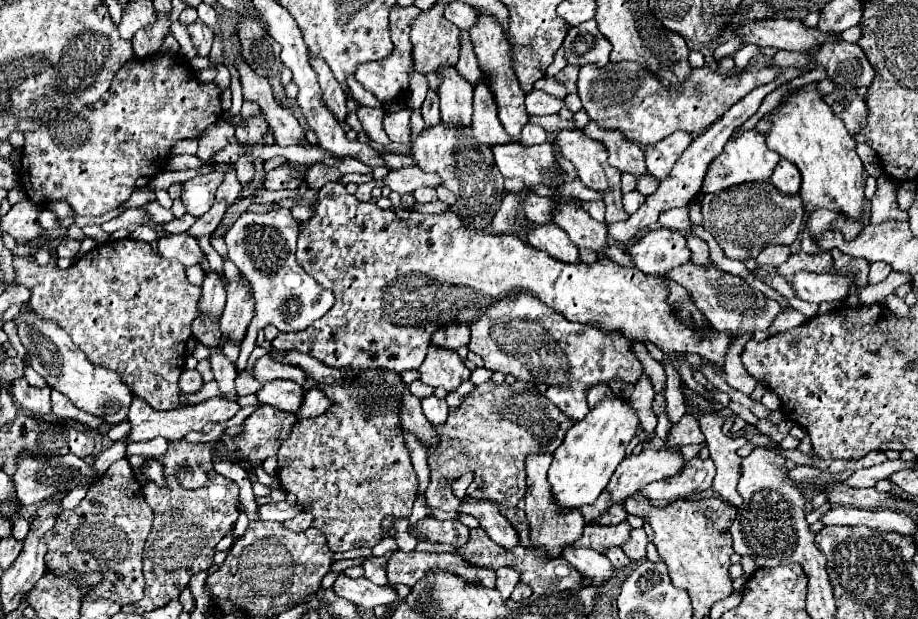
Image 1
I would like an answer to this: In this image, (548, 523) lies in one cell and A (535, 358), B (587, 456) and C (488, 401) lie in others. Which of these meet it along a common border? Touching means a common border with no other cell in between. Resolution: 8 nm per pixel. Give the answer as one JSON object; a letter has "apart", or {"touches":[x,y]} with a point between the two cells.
{"A":"apart","B":{"touches":[550,489]},"C":{"touches":[525,468]}}

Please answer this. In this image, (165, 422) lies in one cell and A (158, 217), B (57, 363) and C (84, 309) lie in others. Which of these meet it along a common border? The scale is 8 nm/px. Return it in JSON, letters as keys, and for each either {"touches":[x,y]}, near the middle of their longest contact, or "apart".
{"A":"apart","B":{"touches":[129,408]},"C":{"touches":[153,407]}}

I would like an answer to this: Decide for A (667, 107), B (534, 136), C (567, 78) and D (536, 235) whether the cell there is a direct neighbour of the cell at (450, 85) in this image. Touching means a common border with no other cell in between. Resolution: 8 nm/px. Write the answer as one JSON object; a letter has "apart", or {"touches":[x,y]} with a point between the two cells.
{"A":"apart","B":"apart","C":"apart","D":"apart"}

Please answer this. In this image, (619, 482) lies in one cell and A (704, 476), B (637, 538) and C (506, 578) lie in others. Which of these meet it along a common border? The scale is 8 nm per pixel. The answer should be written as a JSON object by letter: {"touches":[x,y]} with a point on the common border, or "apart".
{"A":{"touches":[664,479]},"B":"apart","C":"apart"}

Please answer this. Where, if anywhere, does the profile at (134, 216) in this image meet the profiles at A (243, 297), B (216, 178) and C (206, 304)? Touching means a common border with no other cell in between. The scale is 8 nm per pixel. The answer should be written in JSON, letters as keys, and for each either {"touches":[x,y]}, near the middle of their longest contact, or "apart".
{"A":"apart","B":"apart","C":"apart"}

